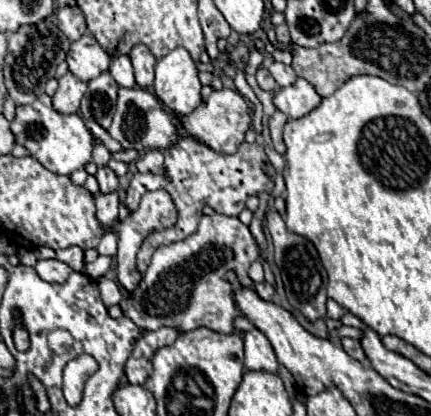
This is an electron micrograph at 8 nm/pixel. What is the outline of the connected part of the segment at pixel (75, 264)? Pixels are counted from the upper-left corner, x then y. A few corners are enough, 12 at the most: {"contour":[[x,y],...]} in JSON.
{"contour":[[76,245],[56,251],[56,259],[84,271],[84,249]]}

